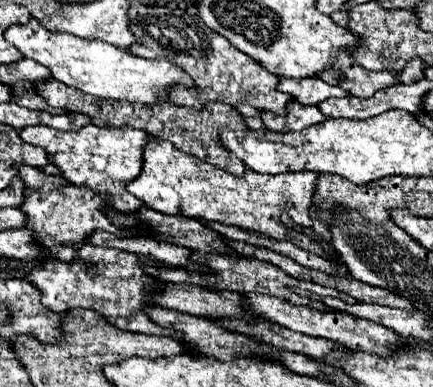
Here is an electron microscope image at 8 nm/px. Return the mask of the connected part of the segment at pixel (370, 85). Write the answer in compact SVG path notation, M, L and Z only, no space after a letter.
M336 52L334 64L330 64L328 72L320 74L320 80L332 86L340 86L342 90L350 92L350 96L358 98L368 98L374 92L378 92L378 88L388 88L396 84L392 70L366 70L360 64L356 64L346 52Z

